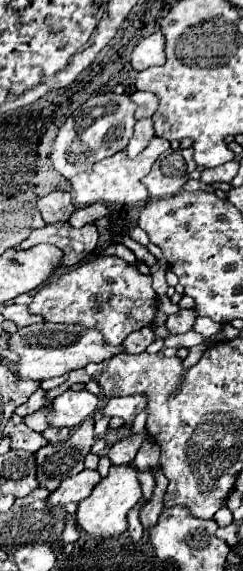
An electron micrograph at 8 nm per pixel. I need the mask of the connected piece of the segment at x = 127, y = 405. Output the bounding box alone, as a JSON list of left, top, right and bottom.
[103,394,147,424]

